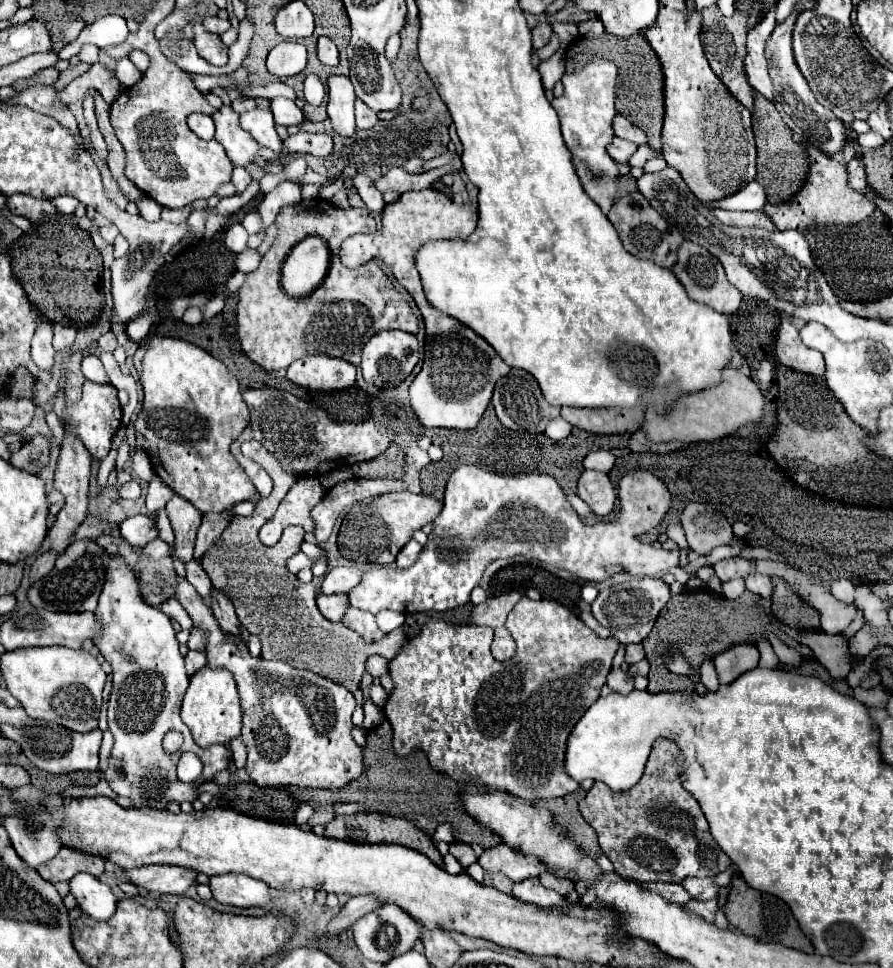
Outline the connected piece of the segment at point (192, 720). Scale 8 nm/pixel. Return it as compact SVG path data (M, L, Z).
M210 667L200 669L190 679L190 687L184 695L182 721L188 725L194 741L200 747L212 747L218 743L226 745L234 737L238 737L242 729L242 711L240 711L240 699L232 673L226 669L210 669Z

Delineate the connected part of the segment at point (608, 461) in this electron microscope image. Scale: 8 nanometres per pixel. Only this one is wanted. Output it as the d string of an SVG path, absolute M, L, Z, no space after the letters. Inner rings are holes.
M592 451L584 457L584 467L608 473L614 467L614 461L616 461L616 457L610 451Z

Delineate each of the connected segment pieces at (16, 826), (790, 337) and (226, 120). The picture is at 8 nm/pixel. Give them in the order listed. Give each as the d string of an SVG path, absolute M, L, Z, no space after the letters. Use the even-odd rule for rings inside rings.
M34 785L14 789L14 799L24 801L28 805L28 809L22 815L16 815L16 817L4 817L2 825L6 827L16 853L30 867L36 869L38 865L48 863L62 849L62 843L58 839L58 827L60 827L60 823L64 819L64 815L62 815L62 799L58 795L38 791ZM40 807L44 807L44 809L40 809Z
M784 317L776 329L774 341L774 359L790 367L794 371L802 371L806 375L814 375L816 379L824 379L824 359L818 351L808 349L798 335L798 329Z
M222 105L212 115L212 119L216 123L216 141L226 149L226 155L230 157L230 161L246 167L250 163L254 163L254 157L262 157L266 161L282 159L282 153L274 153L270 149L260 147L250 137L250 133L240 127L238 117L240 115L232 109L232 105Z

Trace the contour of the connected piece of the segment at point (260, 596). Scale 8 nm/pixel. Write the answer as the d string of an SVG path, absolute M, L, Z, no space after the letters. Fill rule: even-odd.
M258 441L242 443L242 453L256 463L260 463L268 475L274 479L274 489L268 497L260 497L254 505L252 515L236 515L228 527L222 531L222 537L202 555L202 567L210 575L210 581L216 589L224 591L232 601L240 623L262 641L262 657L286 661L296 669L306 669L328 677L334 683L344 685L352 693L360 685L364 673L364 661L370 655L384 655L388 661L400 651L406 641L404 625L388 633L386 637L366 643L356 631L344 627L342 623L332 623L322 617L316 607L316 589L312 583L300 583L296 575L288 573L286 559L300 551L304 541L302 527L284 529L280 541L272 547L266 547L258 539L258 529L276 513L280 501L288 489L298 481L298 475L286 473L278 459L270 455Z

